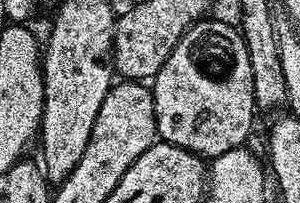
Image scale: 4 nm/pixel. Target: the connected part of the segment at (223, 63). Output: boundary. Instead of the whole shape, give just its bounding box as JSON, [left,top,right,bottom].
[153,16,257,160]

